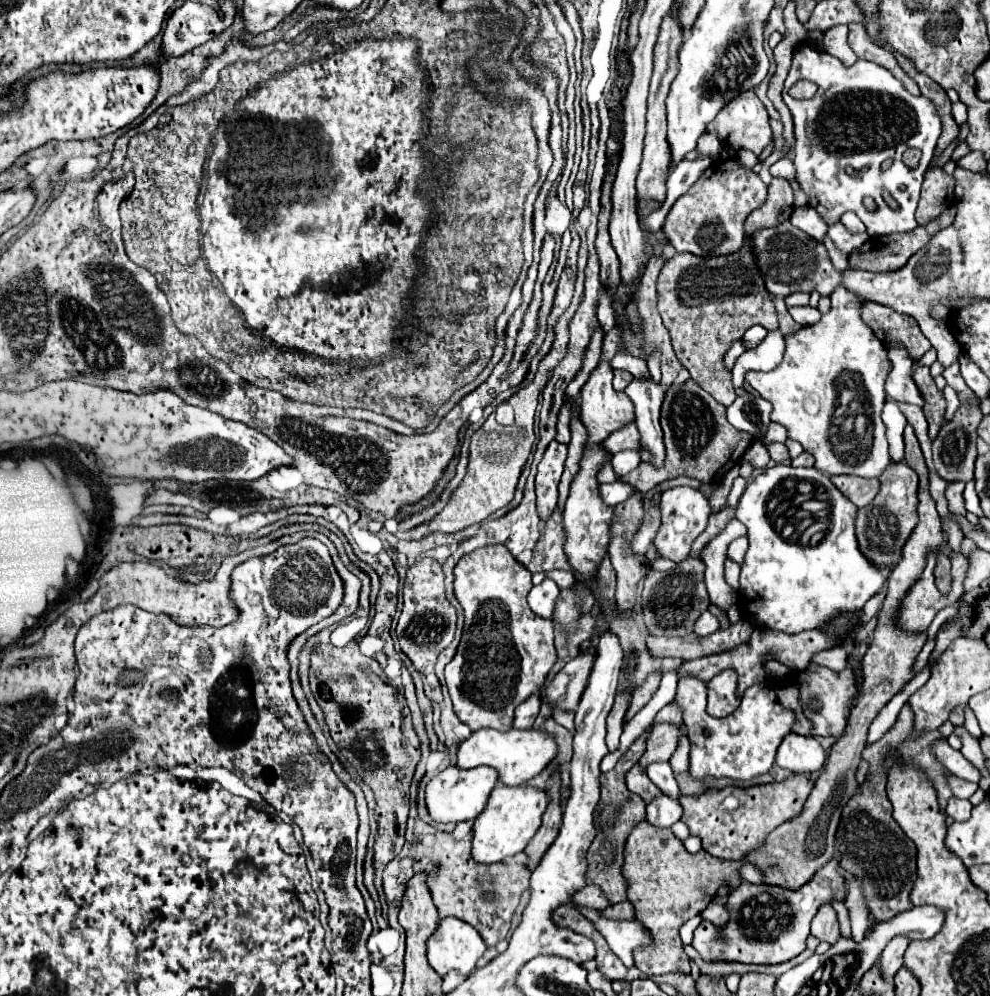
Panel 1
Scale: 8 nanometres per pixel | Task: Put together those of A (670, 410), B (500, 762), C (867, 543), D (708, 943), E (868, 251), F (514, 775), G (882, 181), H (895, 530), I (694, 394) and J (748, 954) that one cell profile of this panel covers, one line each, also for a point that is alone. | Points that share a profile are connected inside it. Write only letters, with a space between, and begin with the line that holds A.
A I
B F
C H
D J
E
G

